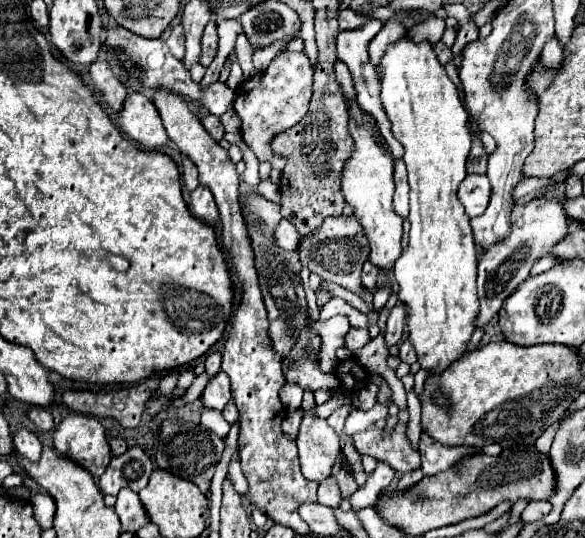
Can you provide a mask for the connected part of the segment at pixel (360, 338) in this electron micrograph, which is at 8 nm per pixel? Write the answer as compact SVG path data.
M351 327L351 329L347 331L347 335L345 335L345 347L355 353L355 351L361 349L363 345L367 345L369 339L371 339L371 337L369 337L369 331L367 331L367 329L355 329L355 327Z

